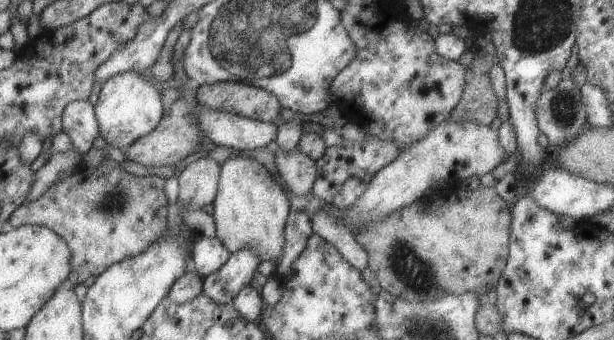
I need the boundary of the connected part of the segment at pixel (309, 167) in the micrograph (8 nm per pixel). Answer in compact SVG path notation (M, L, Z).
M272 145L270 149L274 154L278 180L285 190L295 197L309 195L317 177L314 161L297 148L293 151L283 151Z

